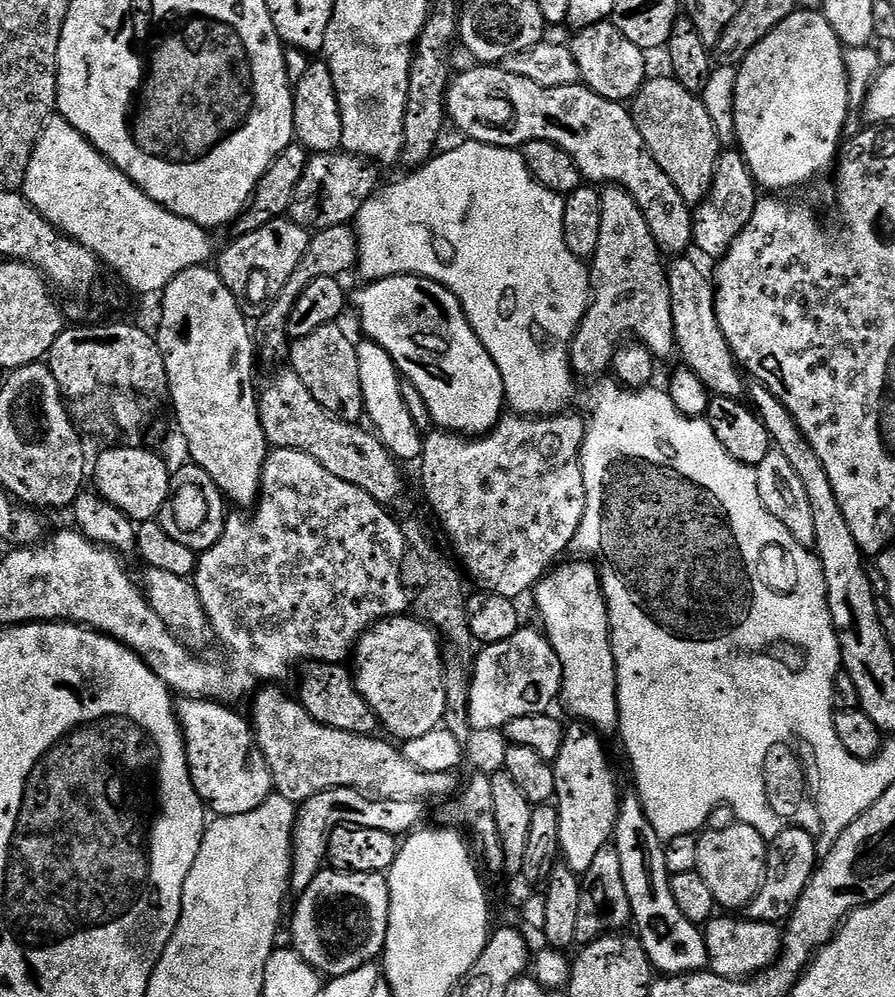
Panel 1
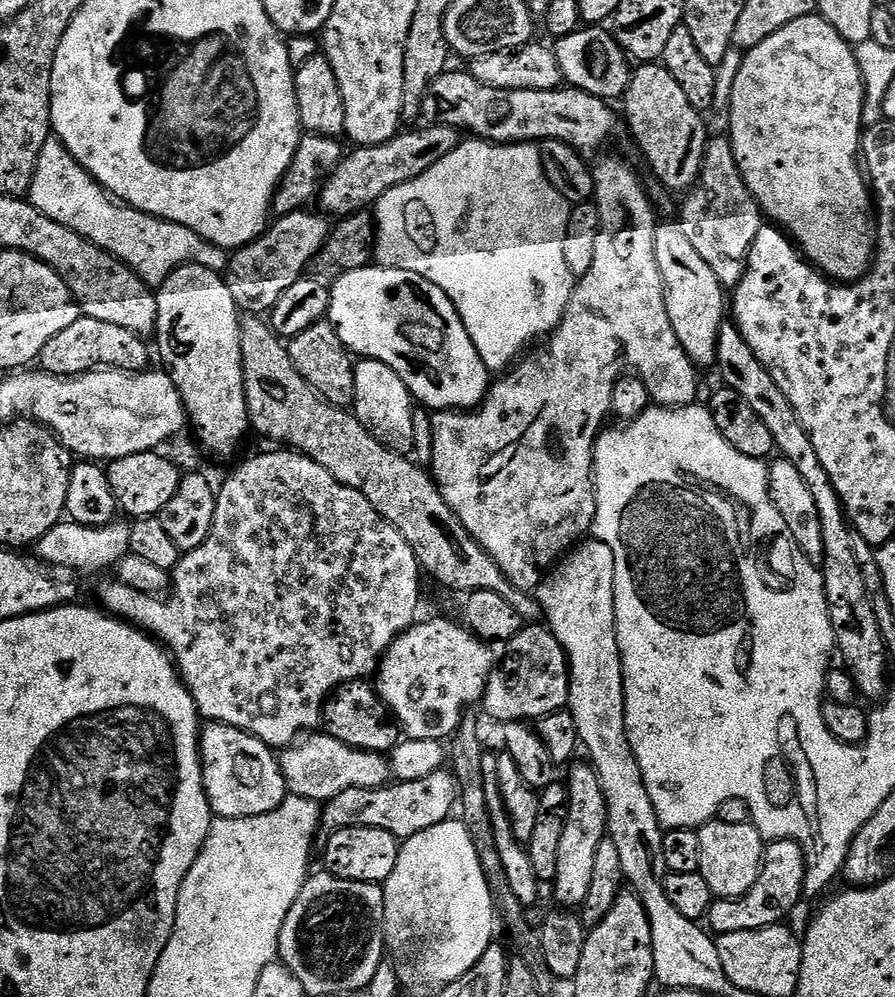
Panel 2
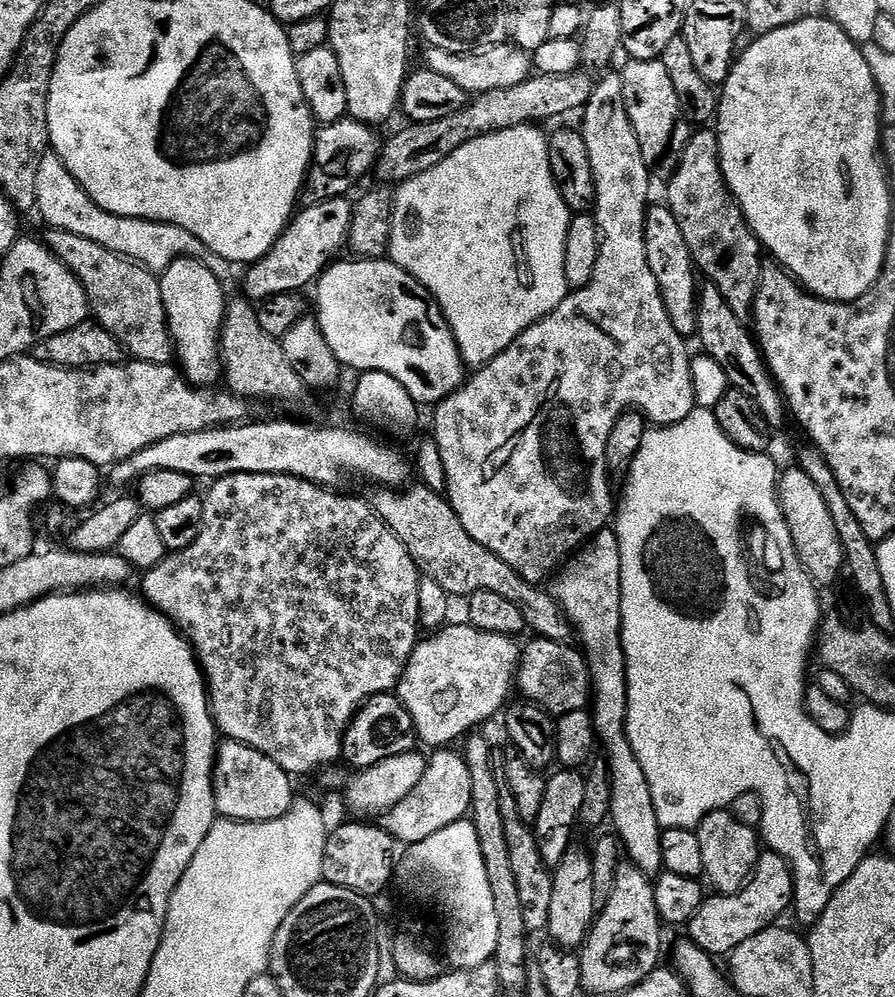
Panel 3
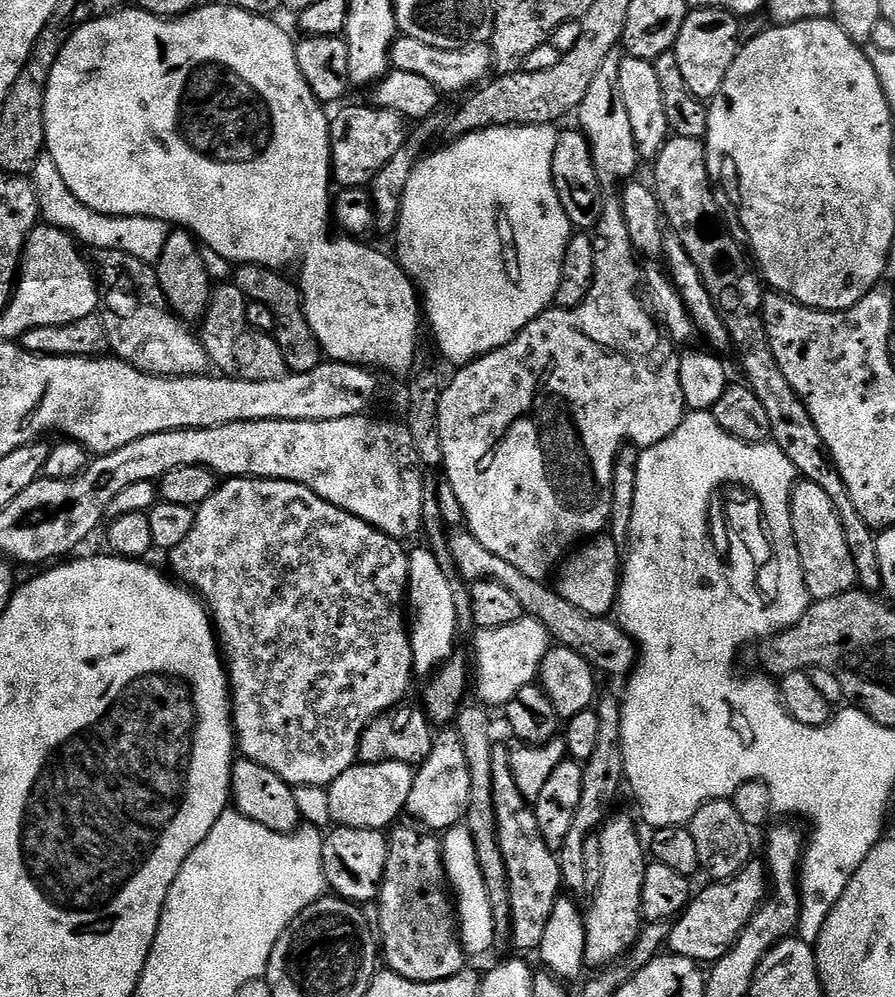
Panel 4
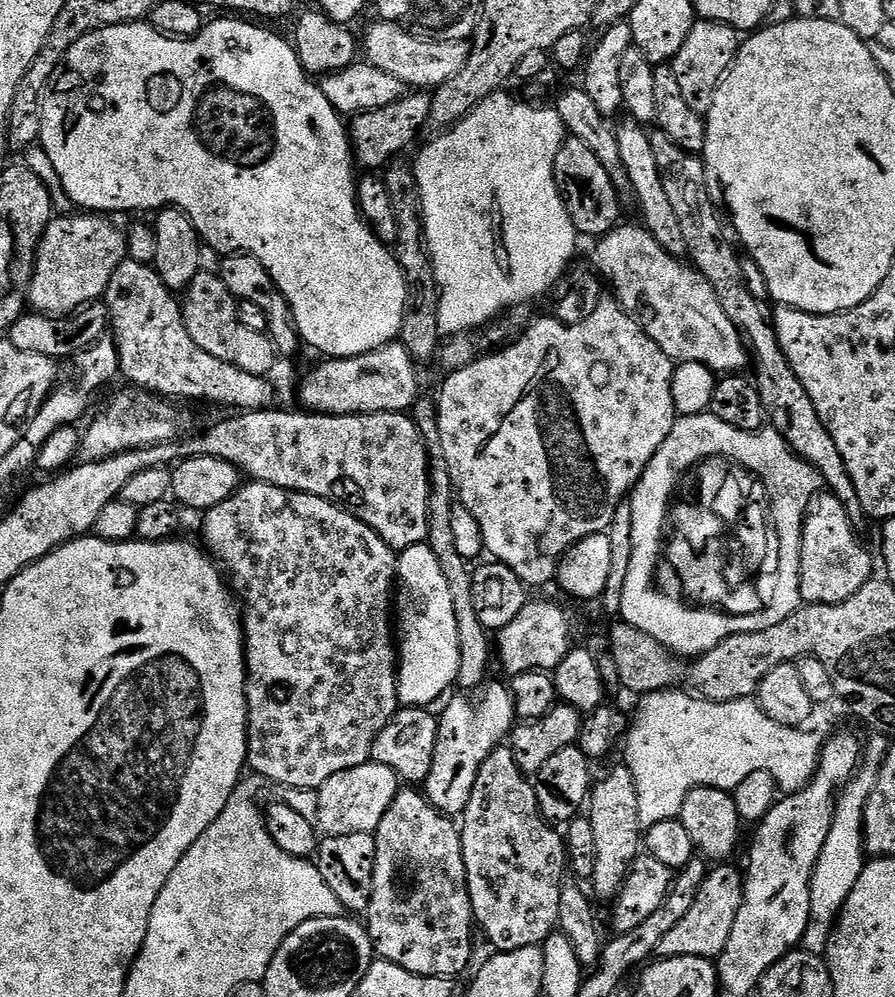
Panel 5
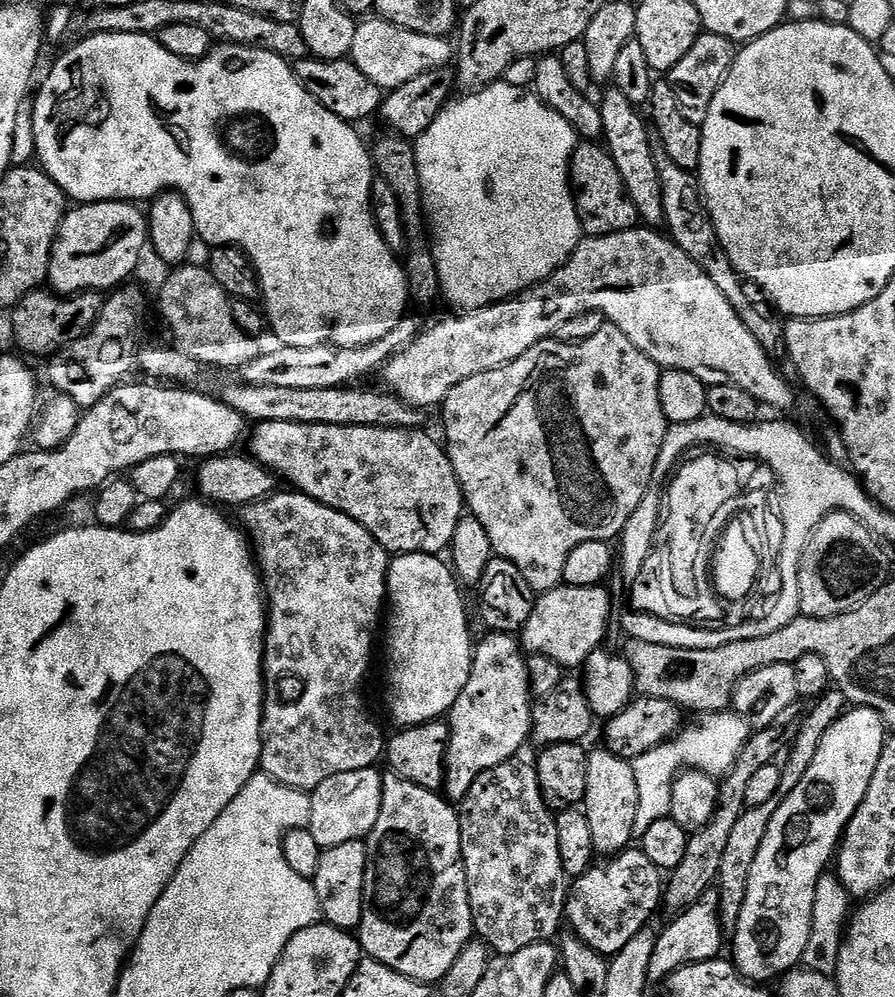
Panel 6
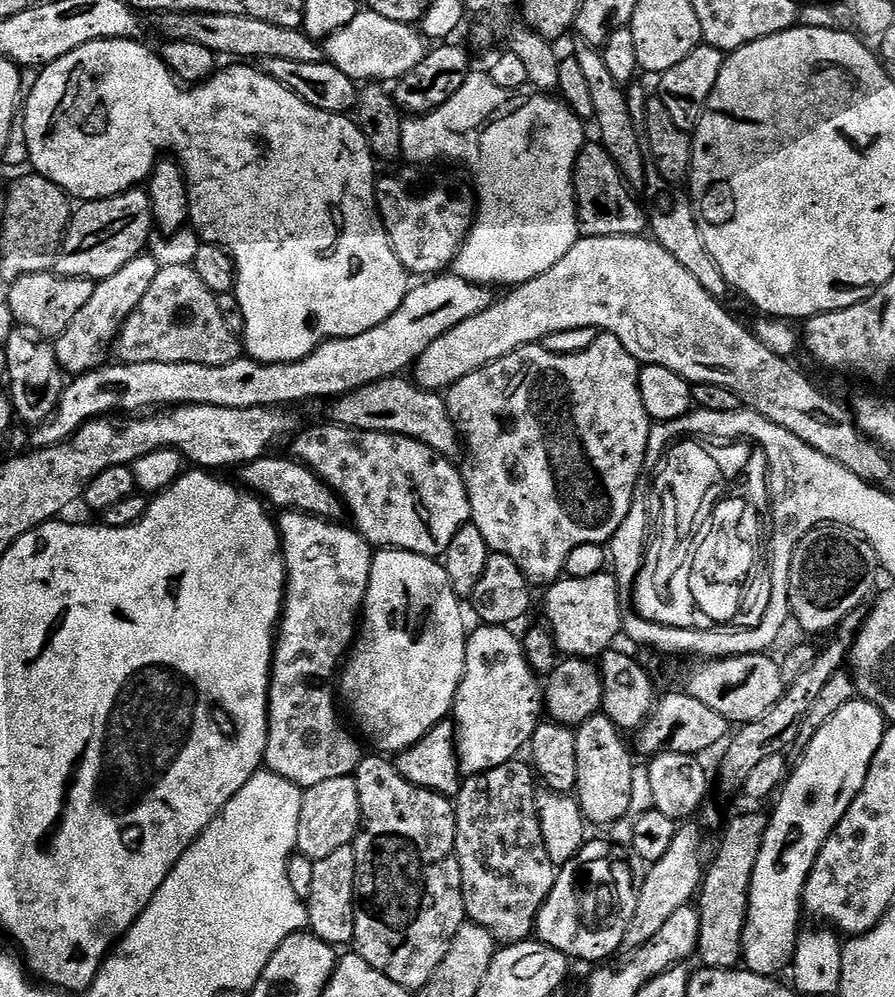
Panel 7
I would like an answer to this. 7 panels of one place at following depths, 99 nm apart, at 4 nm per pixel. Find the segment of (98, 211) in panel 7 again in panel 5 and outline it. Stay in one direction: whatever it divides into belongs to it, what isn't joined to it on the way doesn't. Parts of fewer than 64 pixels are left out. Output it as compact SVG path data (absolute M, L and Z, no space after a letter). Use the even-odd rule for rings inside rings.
M60 214L49 222L44 231L44 237L40 239L40 244L36 248L36 269L32 275L30 282L30 290L28 291L28 303L31 311L41 312L43 316L70 316L74 312L80 311L81 308L97 303L103 297L105 290L110 286L110 278L114 274L114 270L118 270L118 266L128 256L128 238L125 229L122 227L115 228L111 224L111 219L105 218L100 214L76 214L80 216L72 216L73 214Z

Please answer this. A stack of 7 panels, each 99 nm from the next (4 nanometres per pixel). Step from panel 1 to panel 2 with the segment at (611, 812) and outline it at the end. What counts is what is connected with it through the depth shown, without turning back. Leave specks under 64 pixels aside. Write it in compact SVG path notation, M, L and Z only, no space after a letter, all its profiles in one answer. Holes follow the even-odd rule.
M576 762L567 769L568 817L566 830L562 830L562 842L558 849L558 874L554 881L557 905L568 910L576 910L583 905L586 892L594 875L594 861L598 846L608 835L608 803L602 794L600 779L591 763Z

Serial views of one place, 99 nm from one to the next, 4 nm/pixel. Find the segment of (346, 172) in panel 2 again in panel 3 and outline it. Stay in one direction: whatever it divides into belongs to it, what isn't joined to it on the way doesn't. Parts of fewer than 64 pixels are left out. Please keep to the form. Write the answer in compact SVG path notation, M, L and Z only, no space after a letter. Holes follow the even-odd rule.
M577 70L565 76L533 74L526 82L518 82L518 86L473 95L468 104L462 106L462 110L446 118L437 118L436 121L425 124L409 123L408 128L394 133L381 147L374 169L375 175L380 175L384 182L403 182L418 174L426 174L426 170L434 170L438 162L446 162L454 150L466 146L466 142L474 142L474 138L511 128L536 126L541 123L539 120L556 120L571 112L579 113L587 104L593 87L593 77L588 77L584 70Z

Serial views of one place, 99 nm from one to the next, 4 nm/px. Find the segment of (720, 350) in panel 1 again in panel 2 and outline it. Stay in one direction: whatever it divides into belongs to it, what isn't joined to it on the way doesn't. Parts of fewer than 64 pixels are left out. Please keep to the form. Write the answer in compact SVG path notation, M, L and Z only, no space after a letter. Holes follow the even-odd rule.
M678 222L657 223L654 258L658 258L658 270L662 270L666 314L670 317L670 326L674 326L674 334L678 334L678 342L682 342L682 350L686 350L697 366L715 365L718 330L726 322L726 289L718 282L718 274L714 274L698 250L694 250L694 245L686 239L686 230L682 230Z

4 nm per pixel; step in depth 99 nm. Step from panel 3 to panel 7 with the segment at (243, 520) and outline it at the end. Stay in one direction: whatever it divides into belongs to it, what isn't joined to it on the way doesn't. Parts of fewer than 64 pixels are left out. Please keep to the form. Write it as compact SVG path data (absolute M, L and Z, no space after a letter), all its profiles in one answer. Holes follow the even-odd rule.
M295 510L281 511L278 516L286 579L268 686L268 741L264 764L267 771L294 782L302 790L330 782L330 778L352 776L362 759L359 742L348 733L346 725L340 724L336 700L338 704L338 673L342 661L358 635L358 621L370 586L374 548L355 527L345 524Z

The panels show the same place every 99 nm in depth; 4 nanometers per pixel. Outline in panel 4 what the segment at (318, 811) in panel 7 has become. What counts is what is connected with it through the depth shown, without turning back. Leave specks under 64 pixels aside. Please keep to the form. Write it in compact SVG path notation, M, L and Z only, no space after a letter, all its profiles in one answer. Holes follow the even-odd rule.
M393 760L377 764L357 762L342 774L338 774L334 783L328 785L328 812L342 828L391 829L401 819L409 800L412 799L415 777L413 765L410 764Z

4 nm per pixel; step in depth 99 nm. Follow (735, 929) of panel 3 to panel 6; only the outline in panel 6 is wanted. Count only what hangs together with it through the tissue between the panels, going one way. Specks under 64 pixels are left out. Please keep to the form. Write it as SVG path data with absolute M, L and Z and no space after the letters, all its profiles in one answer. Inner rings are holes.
M709 890L694 902L694 906L685 908L679 916L669 919L657 935L654 954L650 958L650 970L648 971L649 981L667 981L682 966L690 966L698 962L715 960L721 955L720 947L724 944L726 929L720 922L720 893Z

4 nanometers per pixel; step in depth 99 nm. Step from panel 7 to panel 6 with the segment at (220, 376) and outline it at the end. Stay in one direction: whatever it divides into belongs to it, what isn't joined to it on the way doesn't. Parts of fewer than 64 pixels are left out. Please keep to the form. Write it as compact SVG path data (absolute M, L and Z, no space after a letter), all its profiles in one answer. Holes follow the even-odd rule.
M408 314L398 322L398 326L394 326L394 330L390 330L390 334L386 334L386 338L378 338L378 342L370 342L366 346L339 348L337 344L329 343L301 348L276 346L273 352L261 351L258 359L242 369L243 383L254 388L281 388L282 390L352 386L363 381L360 379L370 375L371 372L379 373L390 357L411 344L417 335L416 320L412 314Z

